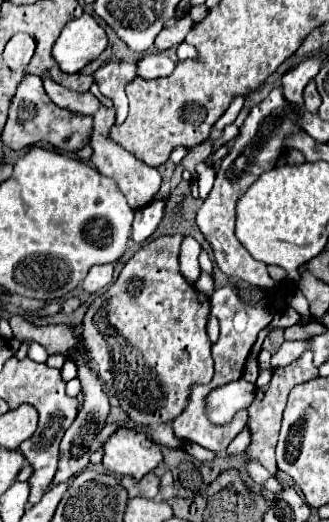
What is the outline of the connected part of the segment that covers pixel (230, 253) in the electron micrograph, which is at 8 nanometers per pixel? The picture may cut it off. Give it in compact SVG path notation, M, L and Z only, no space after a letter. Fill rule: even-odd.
M275 87L267 95L267 99L263 99L259 105L255 105L251 109L249 117L245 119L245 123L241 127L239 137L233 143L233 149L221 161L221 167L219 167L217 177L215 177L215 185L213 185L207 201L203 203L203 207L197 213L197 225L213 249L213 259L219 265L219 269L225 275L243 279L255 287L261 287L263 291L279 291L281 287L277 281L273 281L269 277L267 265L261 261L255 261L245 251L245 247L237 241L237 237L235 237L235 203L241 197L241 193L247 191L247 187L253 181L257 181L257 177L261 173L275 167L279 155L285 149L283 137L287 137L293 131L299 131L299 117L295 113L293 105L285 101L281 89Z

